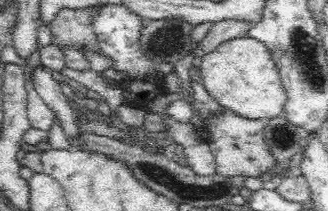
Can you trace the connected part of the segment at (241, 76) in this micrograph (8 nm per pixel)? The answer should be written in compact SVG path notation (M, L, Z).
M249 36L221 41L215 50L205 52L199 65L199 81L203 81L203 88L227 110L251 120L267 121L271 117L281 116L285 88L271 53L263 42Z

